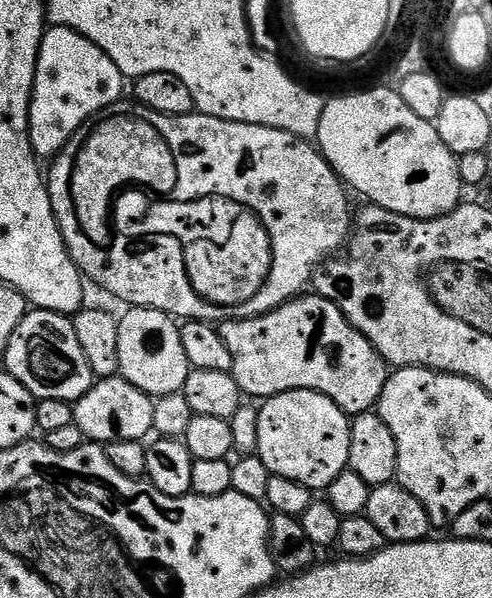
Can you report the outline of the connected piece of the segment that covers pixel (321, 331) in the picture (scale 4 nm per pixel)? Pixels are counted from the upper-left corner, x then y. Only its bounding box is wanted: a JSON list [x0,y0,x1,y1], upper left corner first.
[219,294,390,418]

